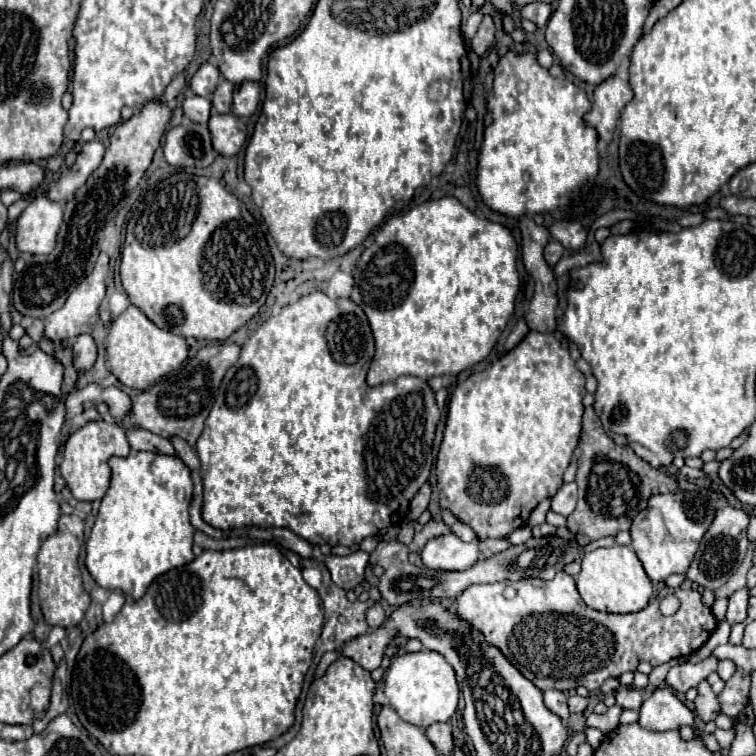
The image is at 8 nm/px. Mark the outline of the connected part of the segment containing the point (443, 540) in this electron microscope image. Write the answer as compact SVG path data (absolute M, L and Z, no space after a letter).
M445 534L429 540L421 550L421 558L423 564L431 570L461 572L477 564L479 560L477 540L461 542L455 534Z

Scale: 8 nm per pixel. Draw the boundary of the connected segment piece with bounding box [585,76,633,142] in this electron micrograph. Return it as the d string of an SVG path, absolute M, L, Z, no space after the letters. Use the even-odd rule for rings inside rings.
M611 76L609 80L601 82L595 88L593 108L591 108L591 112L585 114L585 124L595 128L603 142L611 142L611 138L617 130L617 120L621 116L621 110L631 100L633 100L633 92L631 92L627 80Z

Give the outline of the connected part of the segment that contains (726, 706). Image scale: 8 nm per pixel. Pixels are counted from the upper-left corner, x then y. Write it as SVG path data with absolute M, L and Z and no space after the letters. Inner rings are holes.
M739 670L725 682L723 692L719 694L721 712L737 718L737 714L743 710L743 706L749 700L749 676L743 676ZM723 700L723 702L721 702Z

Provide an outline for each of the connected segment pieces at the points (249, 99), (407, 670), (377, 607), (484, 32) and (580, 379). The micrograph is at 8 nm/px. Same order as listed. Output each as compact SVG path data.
M241 82L233 92L233 114L241 118L251 116L259 106L259 94L259 82Z
M421 650L417 654L399 654L391 660L383 680L389 706L399 714L401 720L413 726L427 728L435 722L447 722L457 712L459 686L455 680L455 670L439 652Z
M373 604L373 606L367 610L367 624L375 630L375 628L379 628L383 622L385 622L385 610L381 608L381 604Z
M485 16L483 22L481 22L481 26L479 26L479 30L477 30L477 34L475 34L475 38L471 40L471 50L477 56L483 56L489 50L489 46L493 44L493 40L495 40L493 20L491 20L491 16Z
M533 330L513 350L509 350L503 358L499 358L499 362L491 364L483 372L471 374L465 382L461 382L453 390L451 400L449 400L447 424L445 424L443 442L441 442L441 448L439 448L439 454L437 454L437 464L435 464L437 490L439 490L439 508L441 510L451 510L457 516L457 520L461 520L463 524L469 524L475 530L479 540L485 540L485 538L507 538L513 530L525 526L531 510L541 500L551 498L563 486L563 472L567 470L567 466L571 462L573 450L575 450L579 434L581 434L583 396L585 396L585 376L577 370L575 360L569 356L569 350L553 334L541 334L541 332L533 332Z

